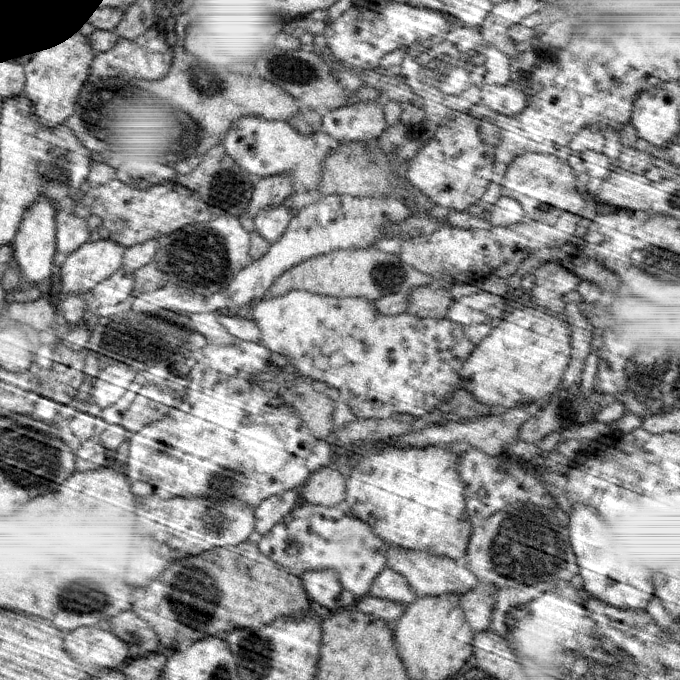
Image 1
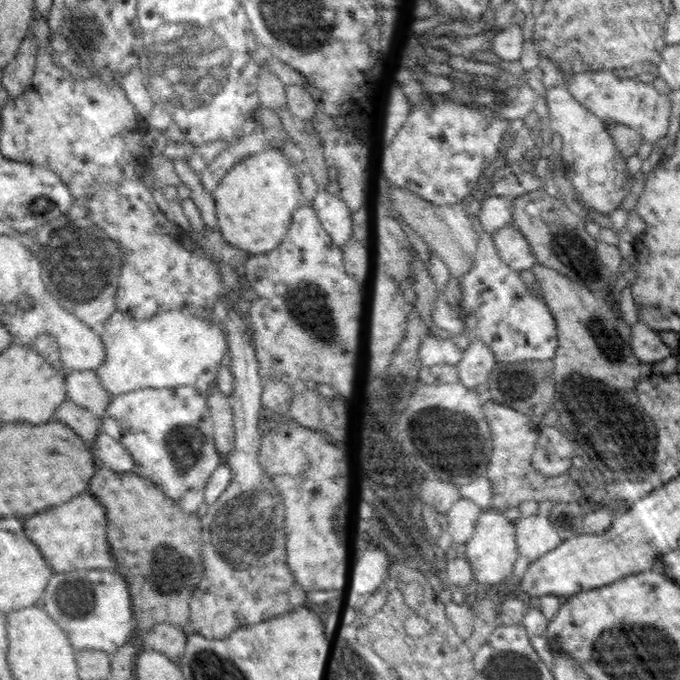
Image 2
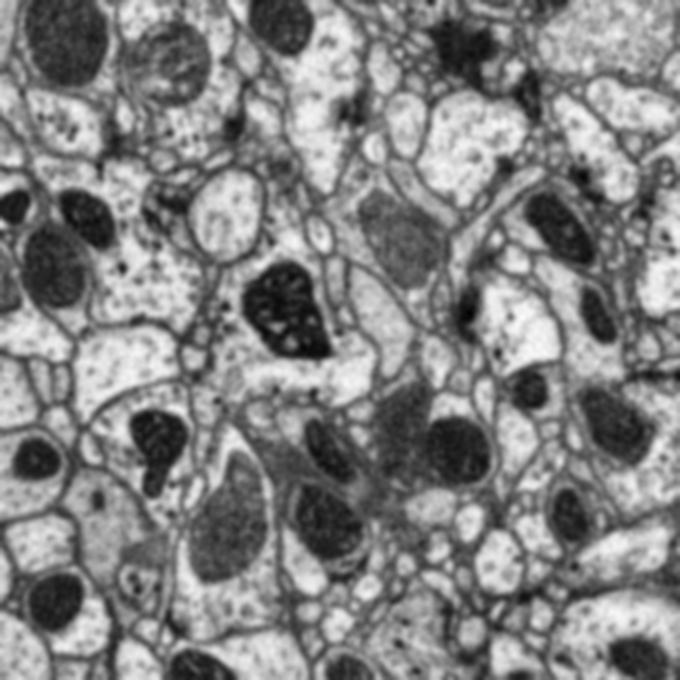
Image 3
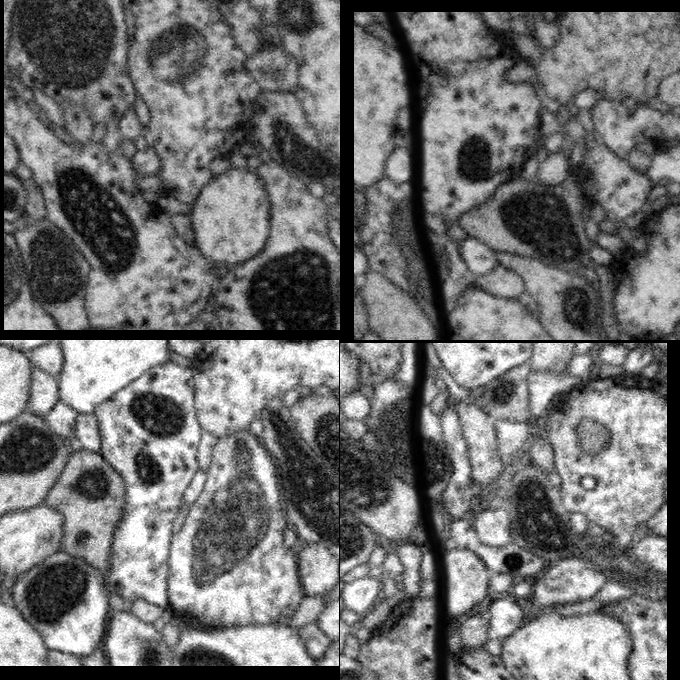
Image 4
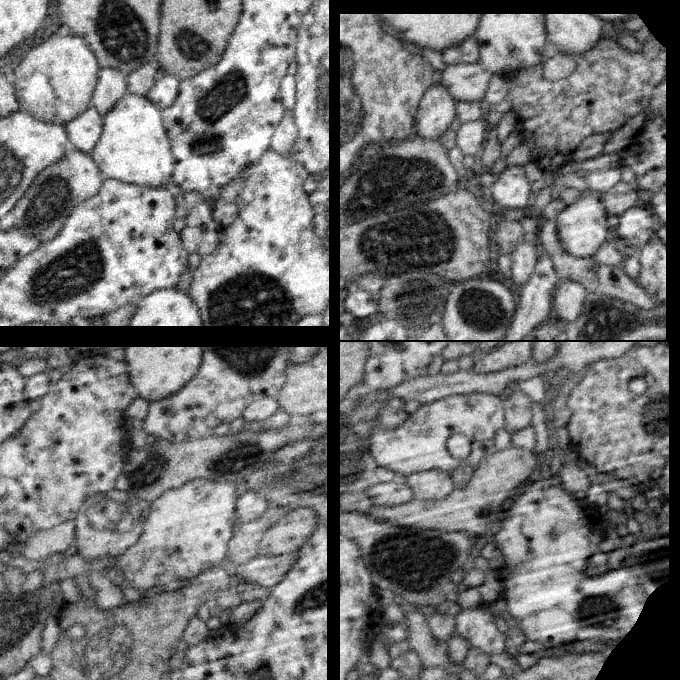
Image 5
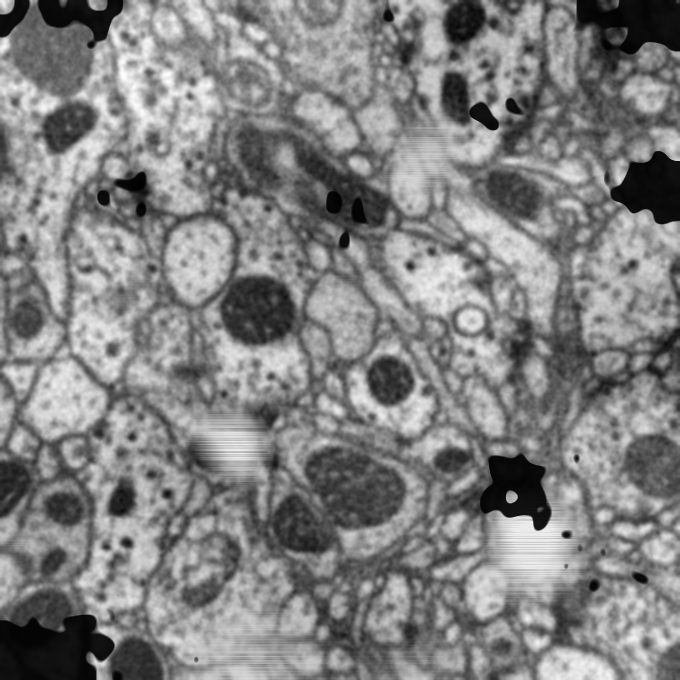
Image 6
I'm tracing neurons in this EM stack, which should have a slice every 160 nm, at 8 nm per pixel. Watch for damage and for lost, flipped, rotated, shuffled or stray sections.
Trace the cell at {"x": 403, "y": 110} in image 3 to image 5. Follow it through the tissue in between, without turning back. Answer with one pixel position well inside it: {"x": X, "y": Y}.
{"x": 289, "y": 534}

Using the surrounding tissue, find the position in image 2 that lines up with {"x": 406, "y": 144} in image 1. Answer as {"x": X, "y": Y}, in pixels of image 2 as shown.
{"x": 477, "y": 197}

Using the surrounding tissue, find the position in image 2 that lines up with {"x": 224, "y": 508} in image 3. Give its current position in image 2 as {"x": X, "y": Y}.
{"x": 240, "y": 510}

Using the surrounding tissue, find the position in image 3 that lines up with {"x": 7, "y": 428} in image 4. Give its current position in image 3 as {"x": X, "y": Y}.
{"x": 2, "y": 443}

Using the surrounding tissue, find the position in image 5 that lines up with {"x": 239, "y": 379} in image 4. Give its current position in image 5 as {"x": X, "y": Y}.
{"x": 265, "y": 222}

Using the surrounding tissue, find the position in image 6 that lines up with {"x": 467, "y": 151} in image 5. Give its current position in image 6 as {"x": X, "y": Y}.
{"x": 351, "y": 587}

